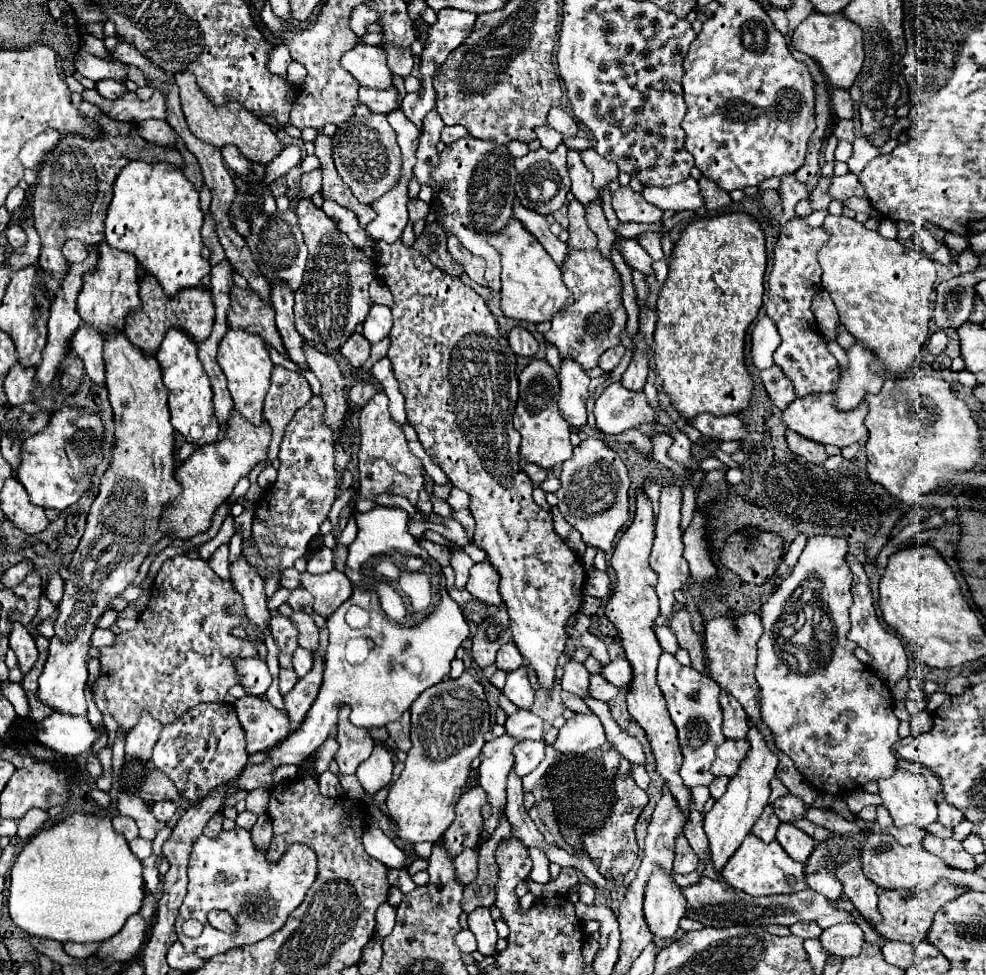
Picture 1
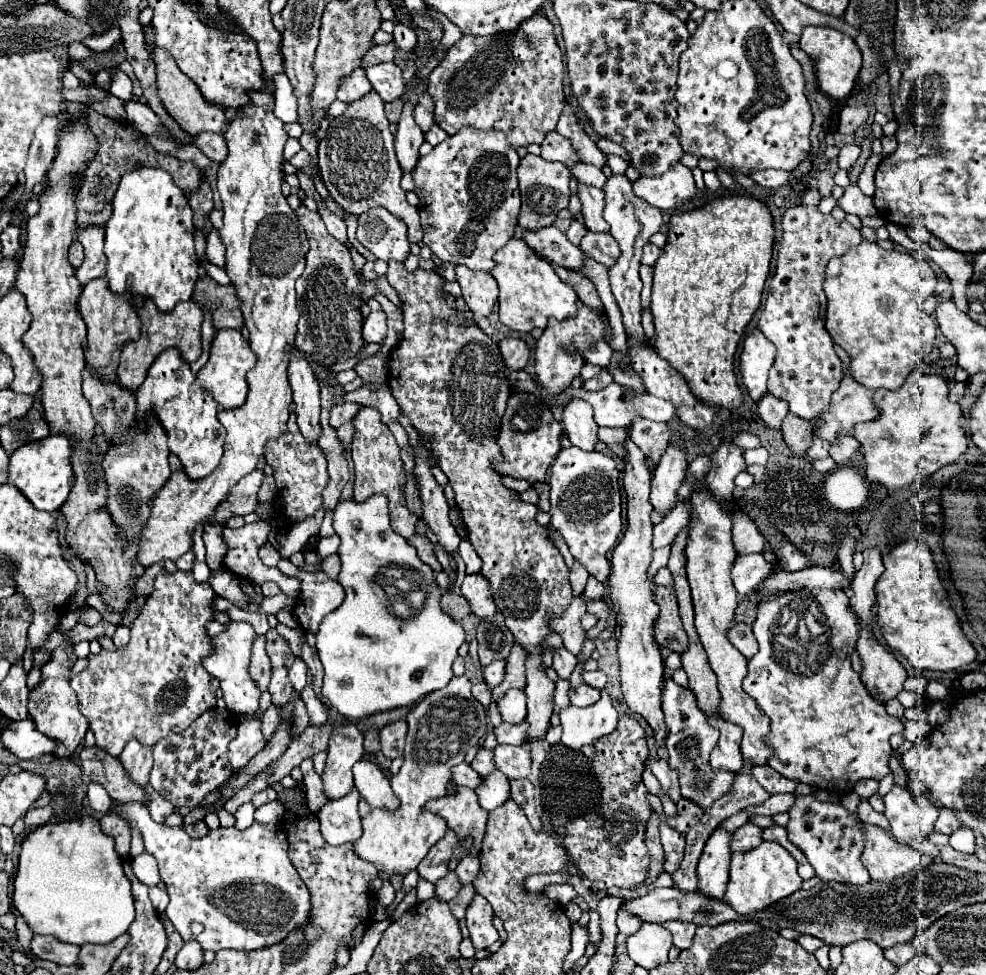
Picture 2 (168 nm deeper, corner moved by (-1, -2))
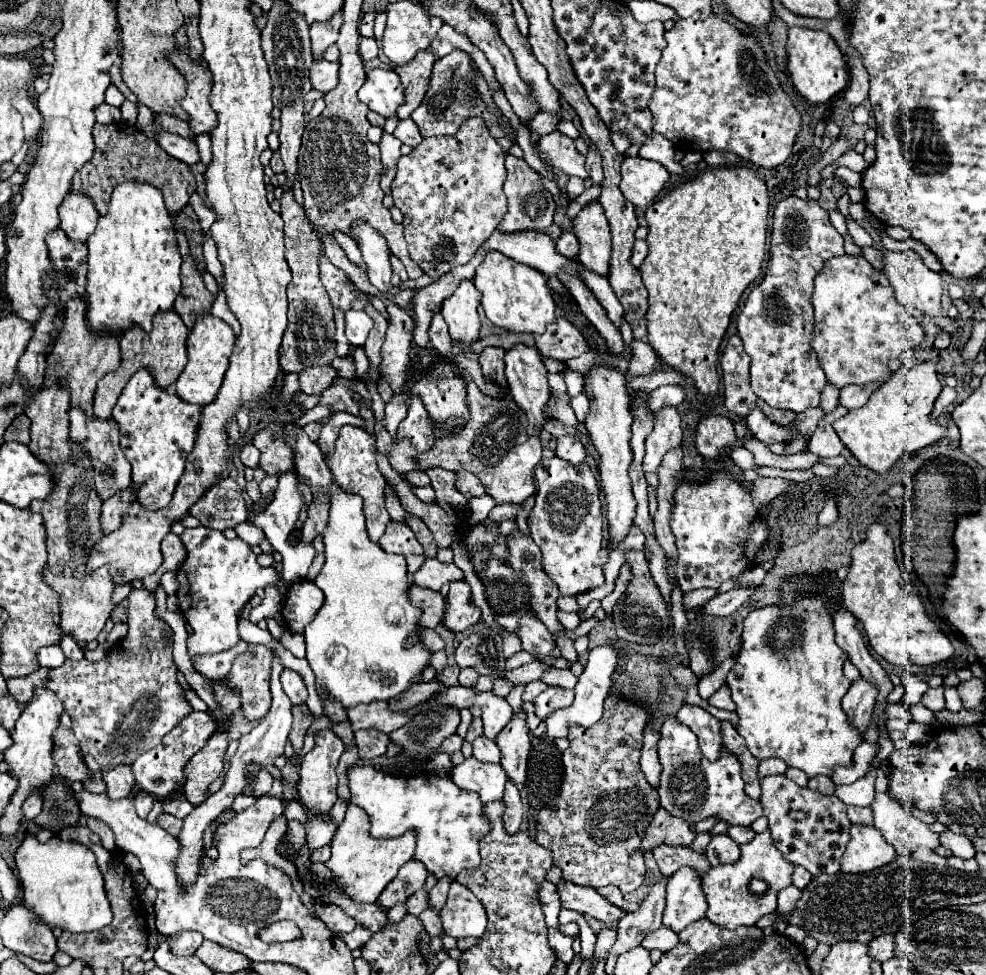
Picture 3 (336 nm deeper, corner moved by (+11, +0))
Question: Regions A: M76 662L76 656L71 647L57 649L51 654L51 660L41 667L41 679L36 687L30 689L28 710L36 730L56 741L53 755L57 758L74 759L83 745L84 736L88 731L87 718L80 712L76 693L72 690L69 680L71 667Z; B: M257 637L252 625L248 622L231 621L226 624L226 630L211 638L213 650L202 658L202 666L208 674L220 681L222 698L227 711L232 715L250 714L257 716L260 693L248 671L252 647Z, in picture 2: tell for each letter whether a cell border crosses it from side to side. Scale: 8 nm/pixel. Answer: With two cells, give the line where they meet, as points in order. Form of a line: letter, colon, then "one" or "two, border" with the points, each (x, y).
A: one
B: one

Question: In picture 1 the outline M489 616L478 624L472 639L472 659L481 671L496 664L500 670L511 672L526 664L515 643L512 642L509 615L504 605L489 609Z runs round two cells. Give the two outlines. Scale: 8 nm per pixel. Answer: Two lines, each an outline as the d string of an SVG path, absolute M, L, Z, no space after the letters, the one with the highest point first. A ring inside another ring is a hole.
M504 605L489 609L489 616L478 624L477 634L472 639L472 659L481 671L496 664L496 654L506 642L512 641L509 615Z
M512 641L503 644L496 654L496 666L507 673L524 664L526 664L524 657Z

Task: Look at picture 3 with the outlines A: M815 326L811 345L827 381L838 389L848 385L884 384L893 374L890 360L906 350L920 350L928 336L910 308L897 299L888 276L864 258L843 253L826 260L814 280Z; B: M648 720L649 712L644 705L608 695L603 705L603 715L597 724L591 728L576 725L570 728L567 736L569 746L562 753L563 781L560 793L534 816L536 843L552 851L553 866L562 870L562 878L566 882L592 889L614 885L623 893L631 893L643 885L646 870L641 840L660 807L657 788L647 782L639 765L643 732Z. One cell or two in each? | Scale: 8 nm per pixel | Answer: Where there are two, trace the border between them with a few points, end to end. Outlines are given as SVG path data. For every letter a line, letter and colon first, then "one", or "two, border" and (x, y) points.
A: one
B: one

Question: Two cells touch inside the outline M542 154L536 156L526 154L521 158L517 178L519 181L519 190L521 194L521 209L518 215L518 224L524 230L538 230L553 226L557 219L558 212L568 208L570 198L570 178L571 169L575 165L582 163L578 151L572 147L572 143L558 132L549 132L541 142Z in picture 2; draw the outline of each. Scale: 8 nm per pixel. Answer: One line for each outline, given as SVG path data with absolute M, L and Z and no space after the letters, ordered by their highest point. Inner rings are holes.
M549 132L541 142L542 156L550 162L559 162L569 170L582 163L578 151L572 147L572 143L558 132Z
M526 154L521 158L517 178L521 194L521 209L518 215L518 224L524 230L538 230L553 226L557 219L558 212L568 208L570 198L570 178L571 171L559 162L550 162L542 155L536 156Z

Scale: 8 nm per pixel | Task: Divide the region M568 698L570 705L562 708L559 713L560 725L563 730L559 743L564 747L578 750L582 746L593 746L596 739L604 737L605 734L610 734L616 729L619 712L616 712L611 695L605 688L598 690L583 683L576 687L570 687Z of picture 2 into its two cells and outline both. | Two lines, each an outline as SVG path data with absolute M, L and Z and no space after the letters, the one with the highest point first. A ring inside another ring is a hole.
M583 683L576 687L570 687L568 698L571 706L586 707L592 703L596 703L597 699L600 699L600 690Z
M605 688L600 689L600 699L590 706L565 706L559 713L563 730L559 743L576 750L582 746L593 746L596 739L616 729L618 713Z

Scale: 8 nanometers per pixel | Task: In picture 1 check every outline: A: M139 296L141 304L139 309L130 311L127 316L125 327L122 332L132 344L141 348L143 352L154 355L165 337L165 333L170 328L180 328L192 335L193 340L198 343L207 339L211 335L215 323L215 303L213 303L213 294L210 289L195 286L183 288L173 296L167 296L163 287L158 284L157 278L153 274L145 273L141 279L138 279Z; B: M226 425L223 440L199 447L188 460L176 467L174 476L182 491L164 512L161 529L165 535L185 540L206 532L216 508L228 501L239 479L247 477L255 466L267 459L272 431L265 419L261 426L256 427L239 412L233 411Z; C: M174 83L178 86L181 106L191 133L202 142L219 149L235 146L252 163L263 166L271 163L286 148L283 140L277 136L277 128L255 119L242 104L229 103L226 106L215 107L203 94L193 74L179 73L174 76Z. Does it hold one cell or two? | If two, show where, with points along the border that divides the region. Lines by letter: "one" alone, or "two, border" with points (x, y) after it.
A: one
B: one
C: one

